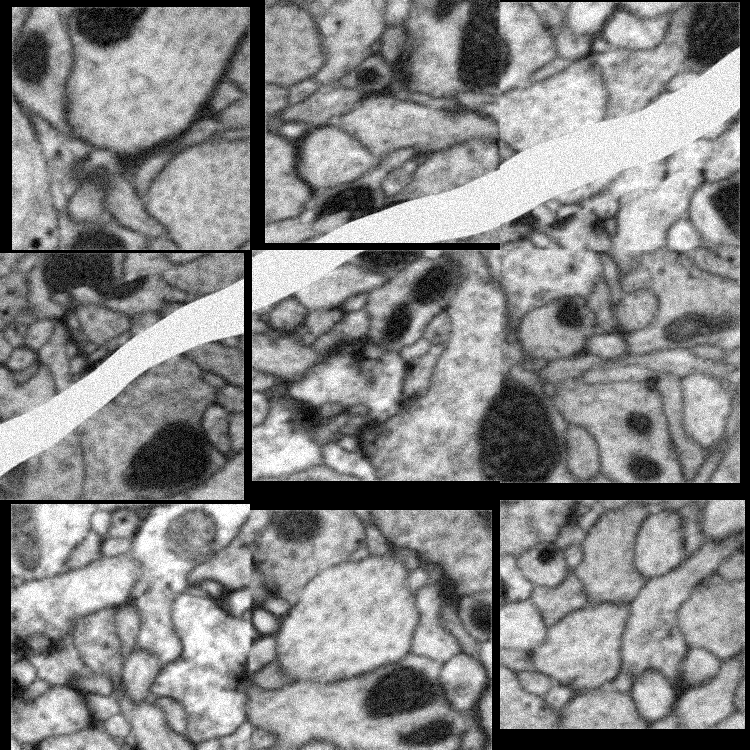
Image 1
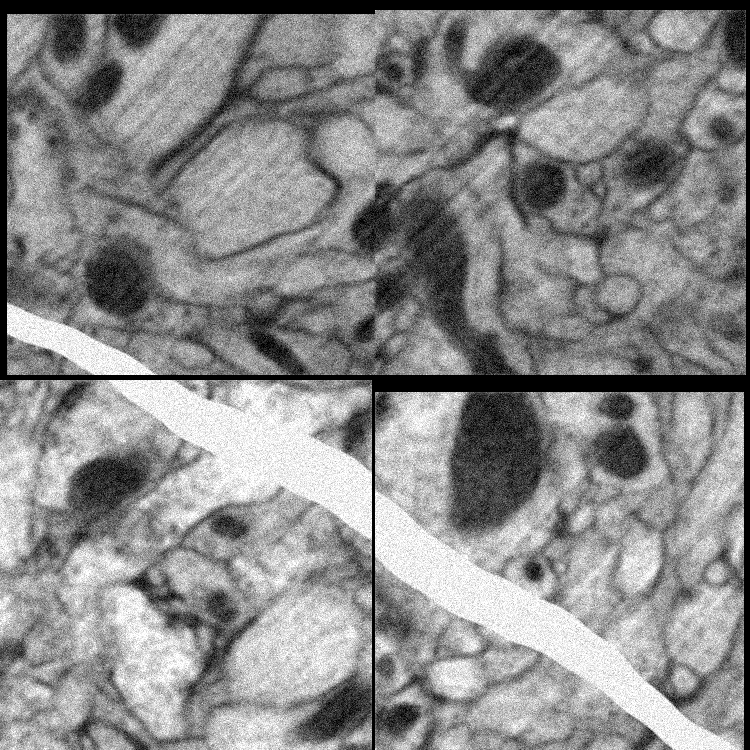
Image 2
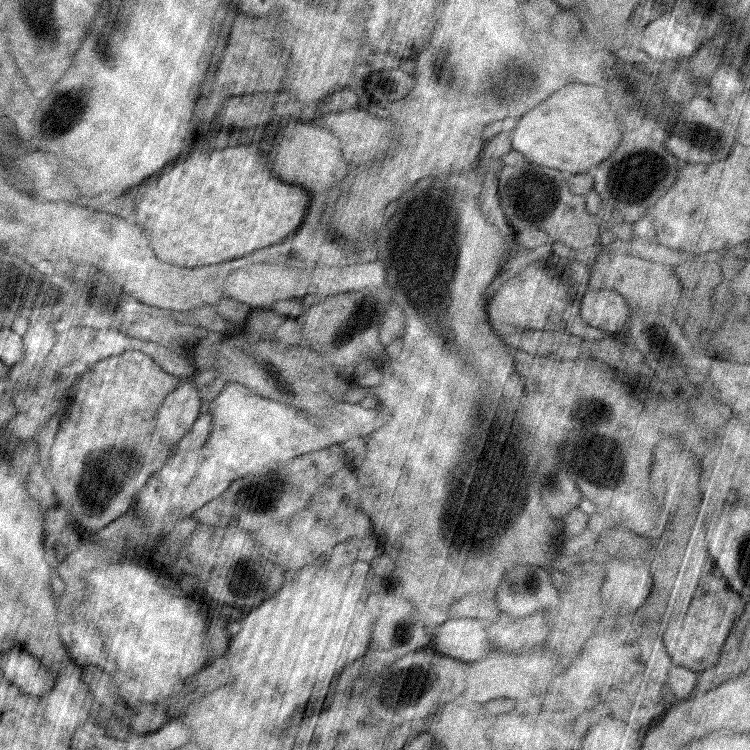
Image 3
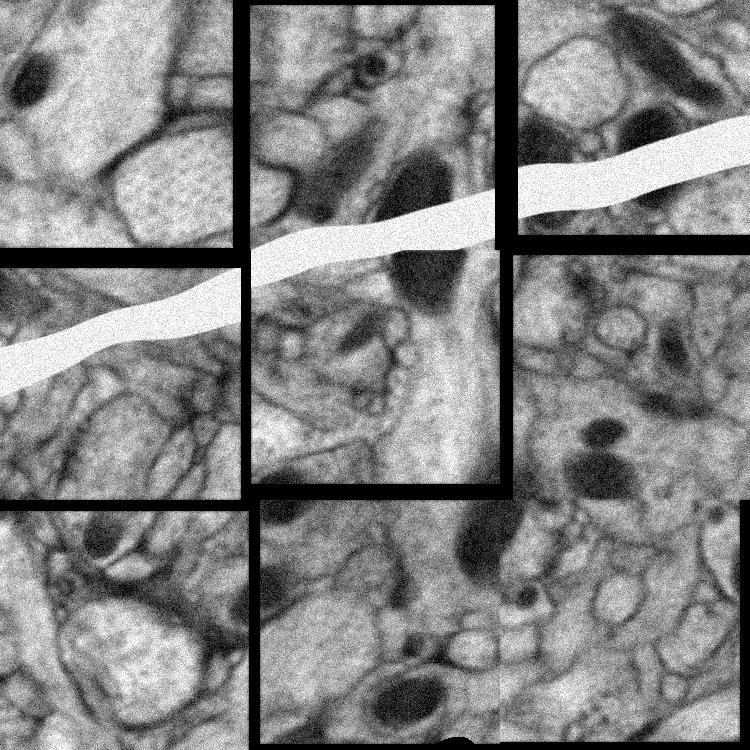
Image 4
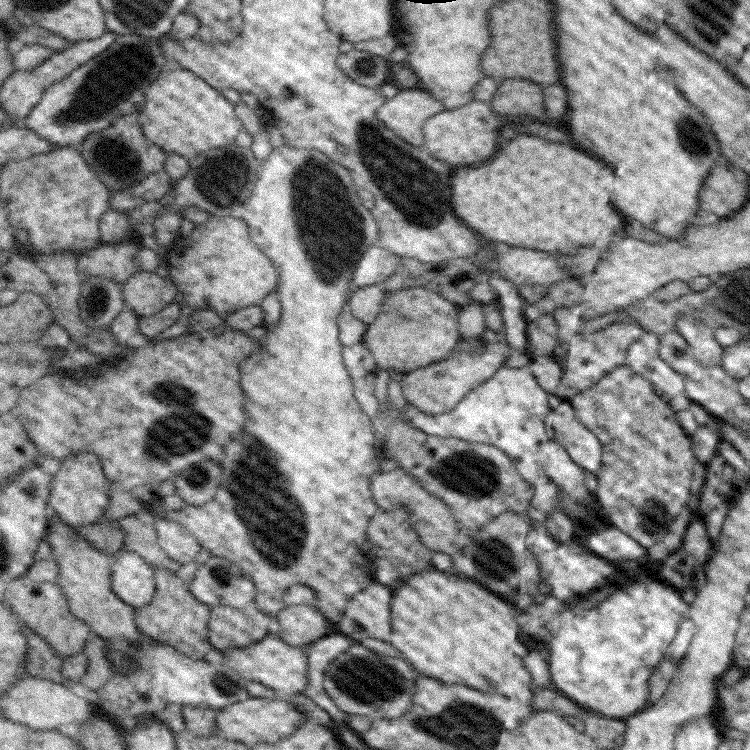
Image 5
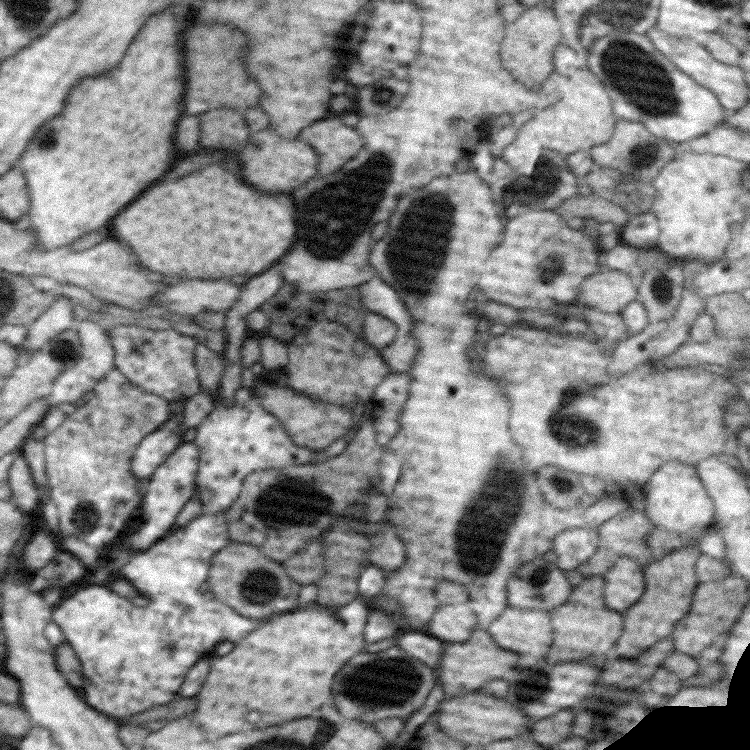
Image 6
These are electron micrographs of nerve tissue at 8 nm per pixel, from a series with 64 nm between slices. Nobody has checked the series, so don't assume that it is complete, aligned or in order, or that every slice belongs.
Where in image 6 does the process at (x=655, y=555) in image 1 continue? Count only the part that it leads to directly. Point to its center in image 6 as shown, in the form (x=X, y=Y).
(x=623, y=585)

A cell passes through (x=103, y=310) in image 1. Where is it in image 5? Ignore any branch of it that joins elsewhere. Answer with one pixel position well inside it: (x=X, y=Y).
(x=708, y=386)

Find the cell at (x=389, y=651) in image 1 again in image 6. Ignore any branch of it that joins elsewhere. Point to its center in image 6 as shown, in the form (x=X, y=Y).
(x=288, y=670)

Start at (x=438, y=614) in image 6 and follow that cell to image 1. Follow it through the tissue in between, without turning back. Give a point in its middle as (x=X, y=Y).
(x=519, y=626)

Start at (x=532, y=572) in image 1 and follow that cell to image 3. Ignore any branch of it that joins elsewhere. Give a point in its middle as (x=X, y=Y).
(x=523, y=592)

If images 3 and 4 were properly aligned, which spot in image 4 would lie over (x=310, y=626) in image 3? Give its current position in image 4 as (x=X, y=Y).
(x=324, y=637)

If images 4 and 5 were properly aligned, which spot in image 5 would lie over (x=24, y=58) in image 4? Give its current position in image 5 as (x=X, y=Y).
(x=696, y=111)

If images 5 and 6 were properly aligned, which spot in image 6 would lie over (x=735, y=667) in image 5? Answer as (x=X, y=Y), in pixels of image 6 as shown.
(x=6, y=667)

